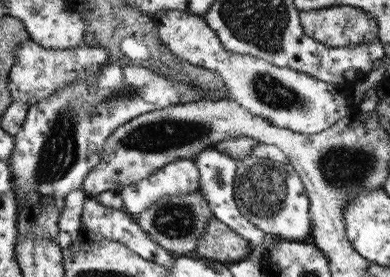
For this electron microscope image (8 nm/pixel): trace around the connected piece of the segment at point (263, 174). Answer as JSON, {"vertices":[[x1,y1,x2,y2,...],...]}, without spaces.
{"vertices":[[248,154,238,160,235,176,237,204,257,228,279,240,303,241,312,234,311,198,289,162,274,163]]}

